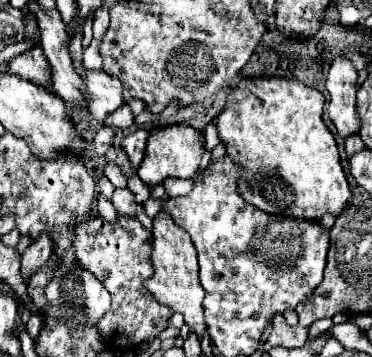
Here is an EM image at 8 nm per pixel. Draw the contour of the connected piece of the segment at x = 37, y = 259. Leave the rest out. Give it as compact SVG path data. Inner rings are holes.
M42 233L40 237L36 237L36 241L24 251L22 255L22 277L30 277L32 273L38 271L38 267L42 267L50 255L52 255L52 239L48 233Z

